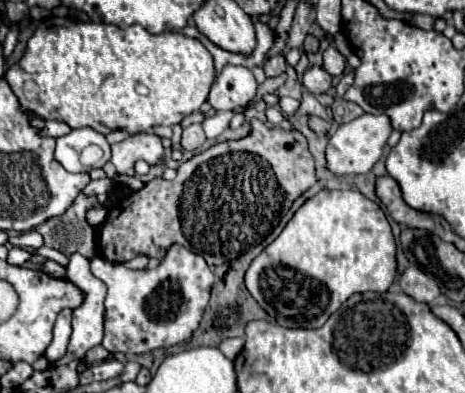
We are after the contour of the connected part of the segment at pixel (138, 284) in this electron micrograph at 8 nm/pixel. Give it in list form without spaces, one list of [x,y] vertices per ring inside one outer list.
[[[173,244],[153,270],[131,270],[97,256],[91,258],[91,270],[107,284],[103,346],[111,354],[143,354],[189,340],[203,318],[213,286],[213,272],[203,256],[181,244]]]

